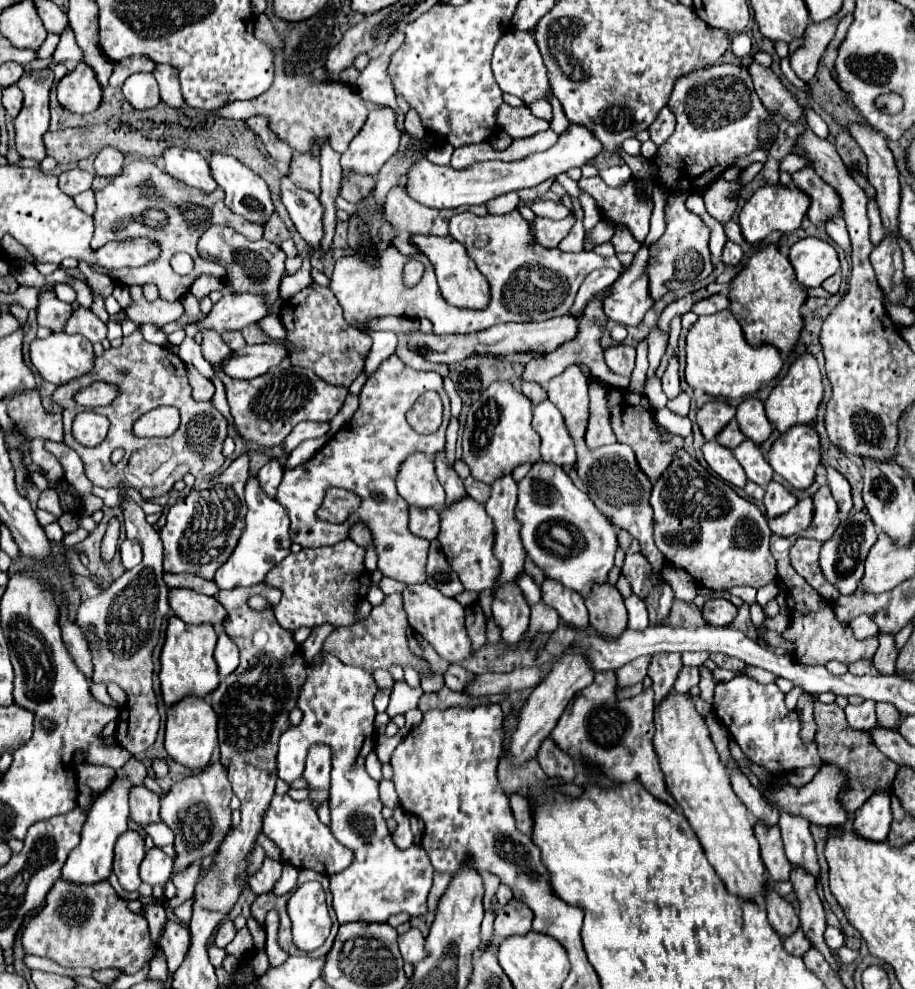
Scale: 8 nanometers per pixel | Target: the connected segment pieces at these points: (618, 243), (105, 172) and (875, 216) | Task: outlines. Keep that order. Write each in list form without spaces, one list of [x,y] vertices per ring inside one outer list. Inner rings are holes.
[[[615,226],[614,235],[611,238],[612,245],[616,253],[632,253],[638,252],[640,244],[630,238],[630,231],[625,226]]]
[[[106,146],[98,152],[98,156],[94,160],[94,168],[96,168],[98,176],[112,178],[122,170],[122,162],[124,162],[124,154],[118,148]]]
[[[874,200],[868,202],[868,218],[870,218],[870,240],[874,246],[878,246],[884,236],[886,236],[886,230],[882,226],[882,220],[880,220],[880,212],[878,212],[878,204]]]

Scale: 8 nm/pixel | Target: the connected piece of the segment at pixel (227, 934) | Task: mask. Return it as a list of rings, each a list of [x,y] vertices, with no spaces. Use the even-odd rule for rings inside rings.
[[[228,920],[228,922],[224,922],[224,924],[220,926],[220,930],[218,930],[218,934],[216,934],[216,940],[214,940],[212,945],[224,949],[224,946],[226,946],[228,942],[232,942],[234,936],[236,936],[234,922]]]

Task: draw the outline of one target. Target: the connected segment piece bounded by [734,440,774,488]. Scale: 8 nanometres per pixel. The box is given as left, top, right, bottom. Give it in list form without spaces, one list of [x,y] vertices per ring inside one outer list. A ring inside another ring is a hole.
[[[744,440],[738,448],[734,448],[734,456],[746,470],[748,480],[760,484],[762,488],[766,488],[770,484],[770,480],[774,480],[772,466],[766,462],[760,448],[752,440]]]

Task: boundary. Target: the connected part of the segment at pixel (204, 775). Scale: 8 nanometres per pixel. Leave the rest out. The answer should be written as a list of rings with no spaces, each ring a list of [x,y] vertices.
[[[212,762],[204,772],[188,776],[186,780],[172,786],[172,790],[162,798],[160,818],[174,832],[174,874],[184,872],[190,864],[202,862],[206,856],[214,854],[222,844],[224,836],[232,828],[232,810],[230,810],[232,788],[226,776],[226,770],[220,762]]]

